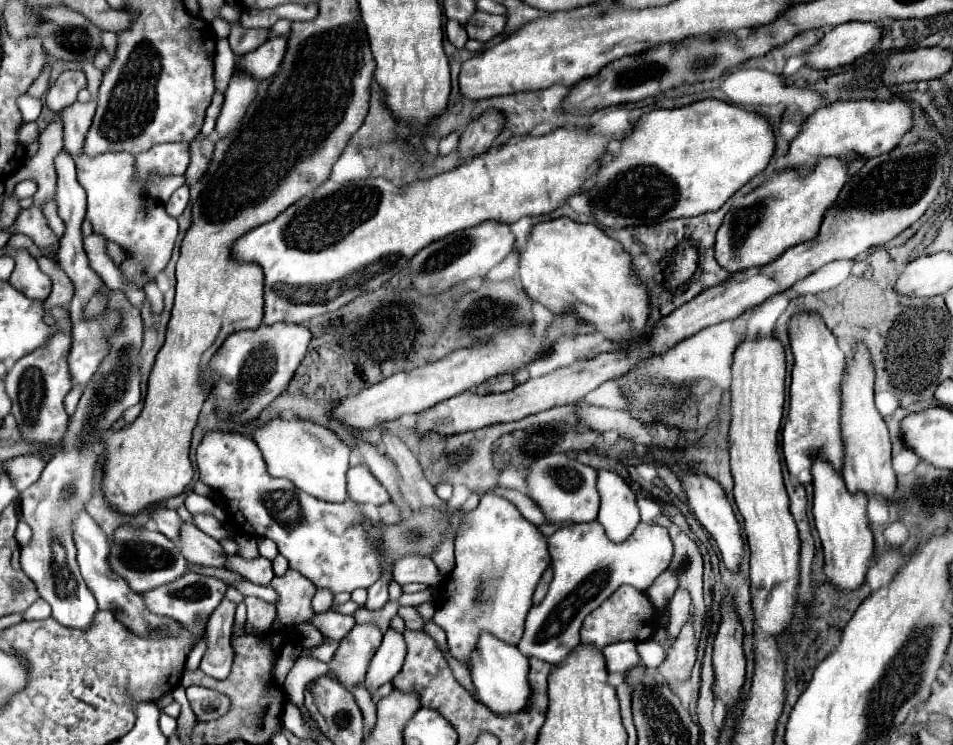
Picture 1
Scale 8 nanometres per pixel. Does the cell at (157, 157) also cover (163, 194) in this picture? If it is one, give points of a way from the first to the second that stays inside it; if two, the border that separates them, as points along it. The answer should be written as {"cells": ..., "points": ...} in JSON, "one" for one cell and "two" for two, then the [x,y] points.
{"cells":"two","points":[[148,194],[148,184],[150,183],[151,177],[153,175],[158,175],[161,177],[184,175]]}

